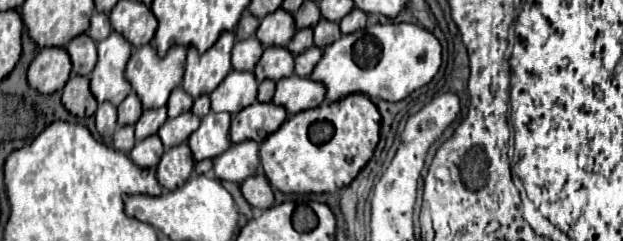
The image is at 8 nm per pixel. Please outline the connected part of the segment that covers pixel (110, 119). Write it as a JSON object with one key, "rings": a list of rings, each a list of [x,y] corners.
{"rings":[[[100,103],[96,111],[96,129],[102,139],[114,135],[116,129],[116,107],[112,103]]]}

